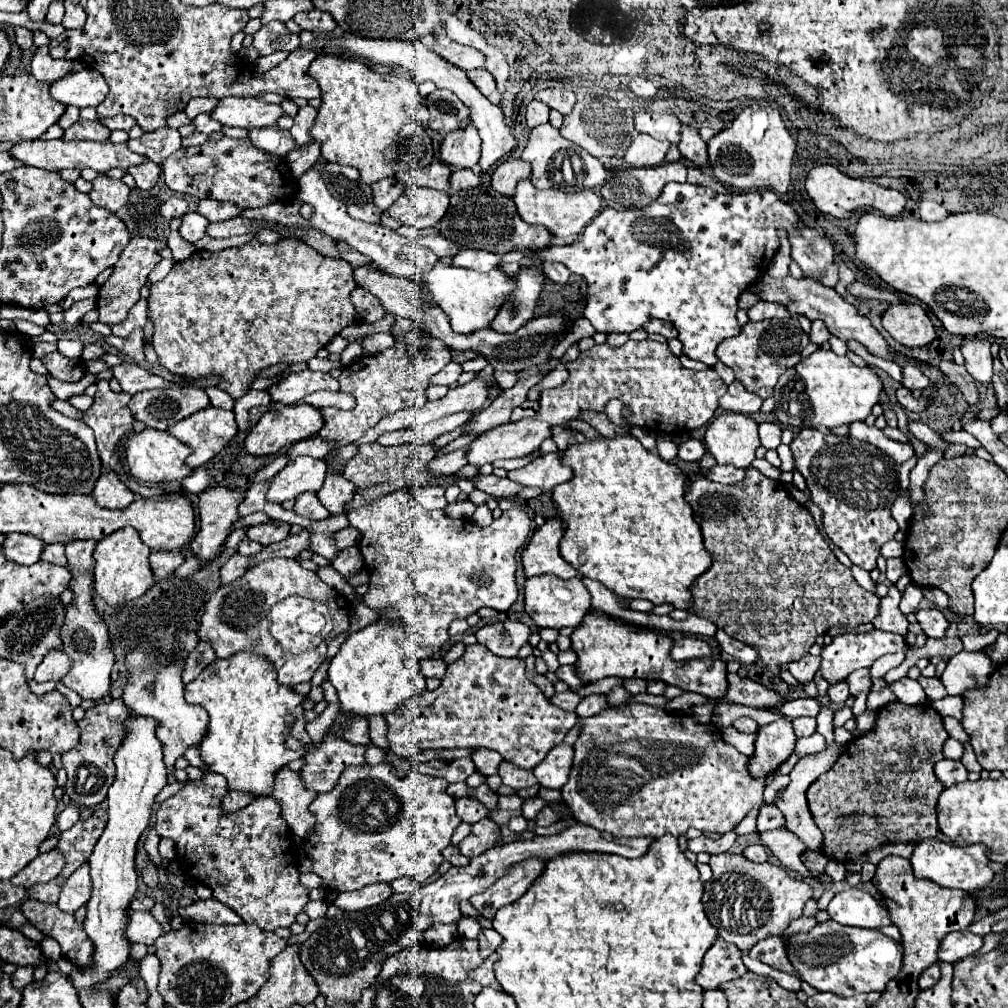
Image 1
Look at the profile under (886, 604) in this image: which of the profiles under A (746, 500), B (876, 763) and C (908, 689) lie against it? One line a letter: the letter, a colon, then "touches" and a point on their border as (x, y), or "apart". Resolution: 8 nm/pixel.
A: touches (878, 611)
B: apart
C: apart

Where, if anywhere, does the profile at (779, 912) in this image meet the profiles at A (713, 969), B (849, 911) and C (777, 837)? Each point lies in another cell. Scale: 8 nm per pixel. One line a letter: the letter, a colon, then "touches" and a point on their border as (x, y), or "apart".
A: touches (731, 942)
B: apart
C: touches (790, 871)

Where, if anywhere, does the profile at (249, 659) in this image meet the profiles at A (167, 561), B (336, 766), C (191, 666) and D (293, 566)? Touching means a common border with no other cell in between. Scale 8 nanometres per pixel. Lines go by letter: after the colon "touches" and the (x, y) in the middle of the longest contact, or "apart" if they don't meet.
A: apart
B: touches (307, 749)
C: touches (200, 672)
D: touches (266, 659)

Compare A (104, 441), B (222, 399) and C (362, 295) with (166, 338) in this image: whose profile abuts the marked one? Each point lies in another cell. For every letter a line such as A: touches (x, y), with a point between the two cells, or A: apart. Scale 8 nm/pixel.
A: apart
B: touches (226, 392)
C: touches (353, 304)

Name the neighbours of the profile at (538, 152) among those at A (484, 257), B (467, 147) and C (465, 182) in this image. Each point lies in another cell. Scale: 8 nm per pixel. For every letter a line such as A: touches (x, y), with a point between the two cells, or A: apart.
A: apart
B: apart
C: apart

